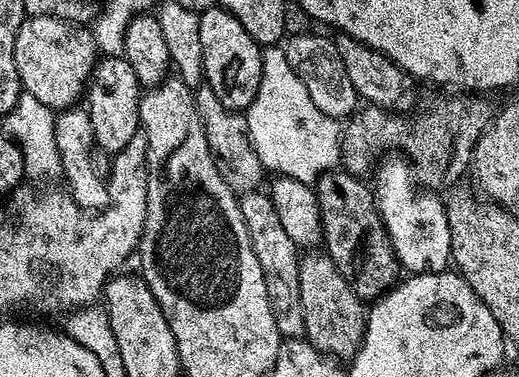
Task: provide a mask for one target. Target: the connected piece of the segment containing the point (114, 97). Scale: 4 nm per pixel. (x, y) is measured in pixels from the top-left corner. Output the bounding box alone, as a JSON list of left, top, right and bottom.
[86,56,142,155]

